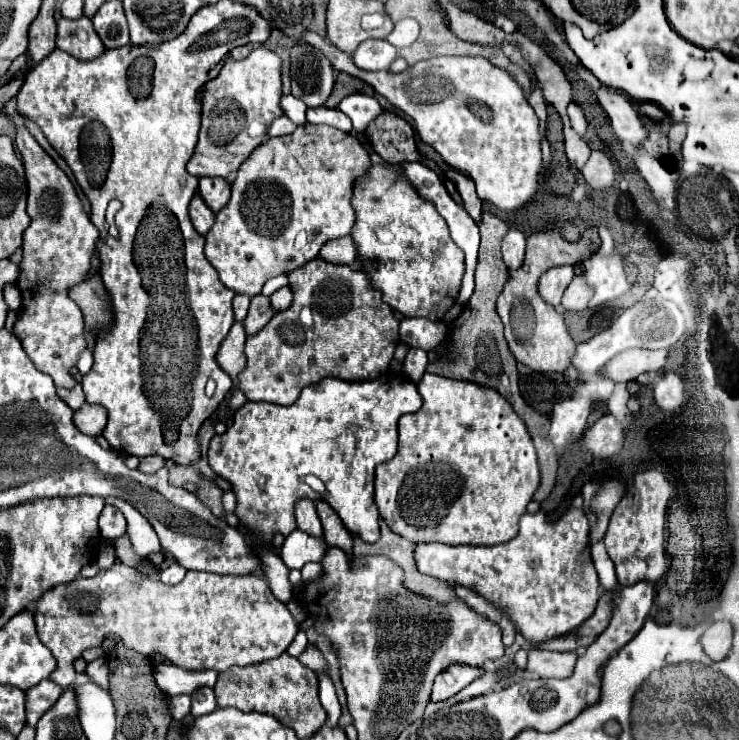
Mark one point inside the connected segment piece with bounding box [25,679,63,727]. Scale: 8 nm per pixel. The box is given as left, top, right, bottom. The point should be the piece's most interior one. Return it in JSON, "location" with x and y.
{"location":[41,697]}

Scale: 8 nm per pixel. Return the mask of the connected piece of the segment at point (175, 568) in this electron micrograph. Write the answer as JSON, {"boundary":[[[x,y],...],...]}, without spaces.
{"boundary":[[[173,563],[173,565],[169,565],[167,569],[163,569],[163,571],[159,573],[159,577],[161,577],[163,583],[167,583],[167,585],[175,585],[175,583],[181,583],[181,581],[183,581],[185,573],[187,573],[185,567]]]}

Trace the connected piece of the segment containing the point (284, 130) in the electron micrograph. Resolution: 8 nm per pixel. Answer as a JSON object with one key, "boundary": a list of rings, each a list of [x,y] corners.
{"boundary":[[[285,115],[283,117],[277,117],[271,127],[269,127],[269,137],[281,137],[281,135],[289,135],[295,131],[295,123],[291,119],[287,119]]]}

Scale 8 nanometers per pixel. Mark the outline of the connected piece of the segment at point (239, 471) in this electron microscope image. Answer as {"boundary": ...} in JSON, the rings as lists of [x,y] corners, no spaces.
{"boundary":[[[391,371],[391,373],[385,373],[373,381],[343,381],[343,379],[337,379],[337,377],[327,377],[323,379],[321,383],[313,385],[313,387],[305,387],[299,395],[299,399],[293,403],[293,405],[277,405],[277,403],[253,403],[253,401],[247,401],[237,413],[235,413],[235,419],[233,419],[233,425],[227,429],[225,435],[215,435],[211,439],[211,447],[209,447],[209,465],[213,467],[213,471],[217,475],[221,475],[223,479],[227,479],[231,485],[233,485],[233,491],[237,495],[237,517],[241,519],[241,525],[247,527],[249,531],[257,533],[263,537],[265,543],[271,543],[273,539],[273,533],[283,533],[285,537],[297,529],[295,525],[295,515],[293,515],[293,505],[299,497],[309,497],[313,501],[321,499],[319,493],[315,493],[309,485],[301,483],[301,477],[305,475],[315,475],[323,481],[325,485],[325,493],[323,493],[323,499],[337,511],[337,515],[341,517],[343,525],[349,529],[351,535],[359,535],[363,541],[367,543],[375,543],[379,539],[379,517],[377,517],[377,507],[375,507],[375,501],[373,501],[373,479],[375,479],[375,465],[383,463],[383,461],[389,461],[395,453],[397,453],[397,421],[401,415],[405,413],[415,413],[419,411],[421,407],[421,397],[419,397],[419,391],[417,391],[417,385],[411,383],[411,379],[407,379],[405,375],[397,373],[397,371]]]}

